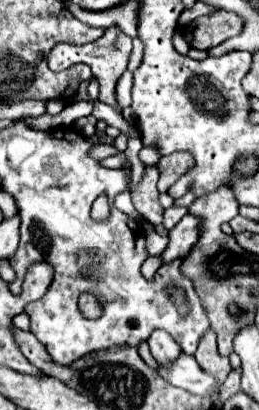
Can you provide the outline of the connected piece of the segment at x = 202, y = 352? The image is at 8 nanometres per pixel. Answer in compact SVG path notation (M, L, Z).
M208 329L204 333L204 337L200 339L200 345L194 353L194 358L208 375L214 375L218 379L220 385L226 381L226 377L230 373L230 361L228 361L228 357L218 355L218 351L216 351L216 333L212 329Z

